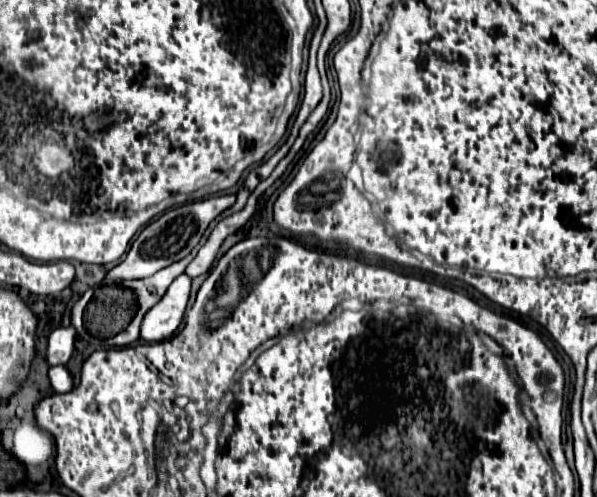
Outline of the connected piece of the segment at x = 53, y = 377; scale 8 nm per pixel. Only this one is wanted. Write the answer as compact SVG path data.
M52 366L48 370L48 378L50 378L50 386L54 392L68 392L72 390L72 376L66 370L66 366Z

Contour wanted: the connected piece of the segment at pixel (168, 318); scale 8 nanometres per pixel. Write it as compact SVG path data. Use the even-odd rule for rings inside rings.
M180 274L164 294L164 298L152 306L140 326L140 340L160 342L170 338L182 322L190 296L190 278Z

